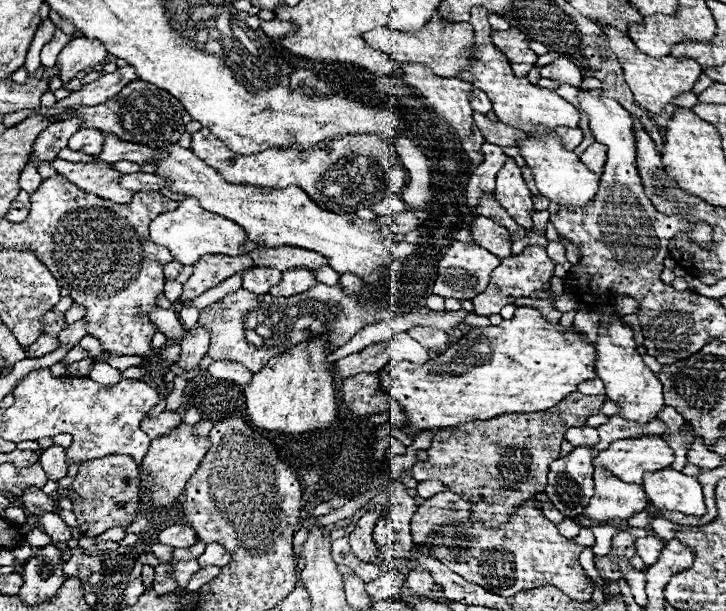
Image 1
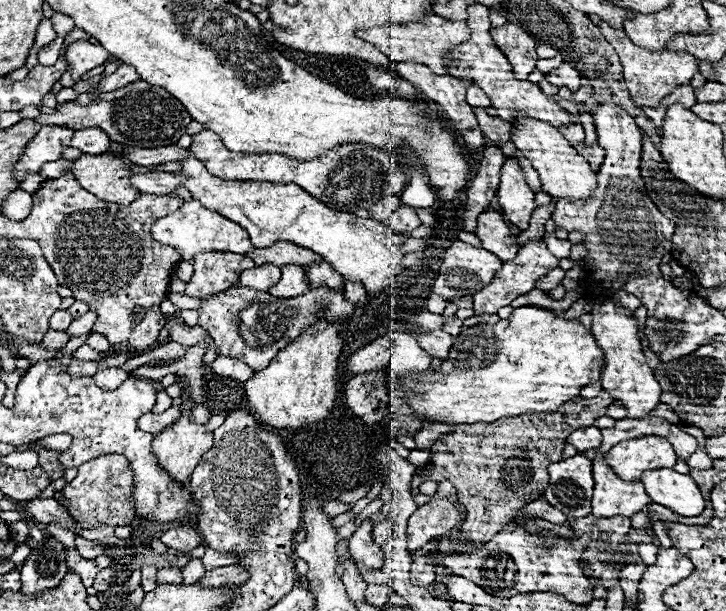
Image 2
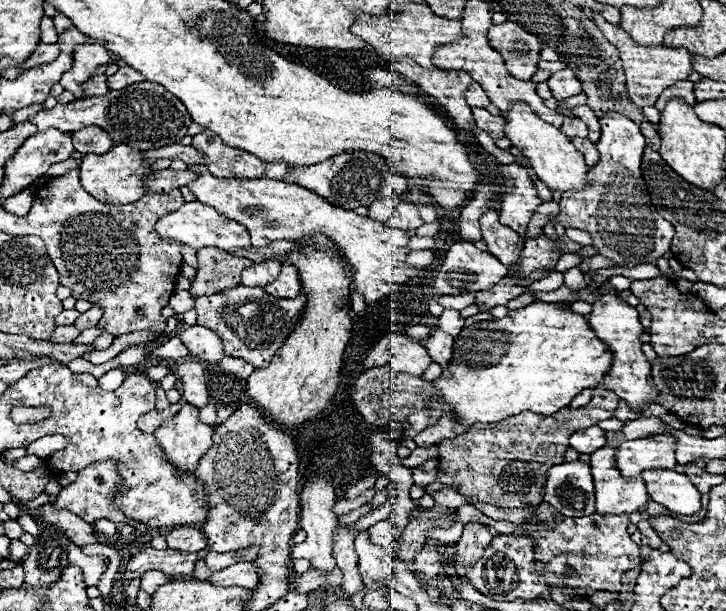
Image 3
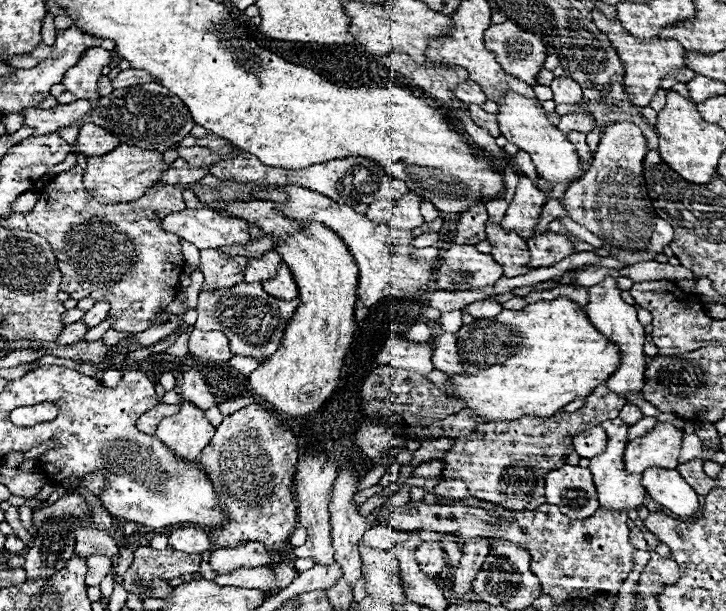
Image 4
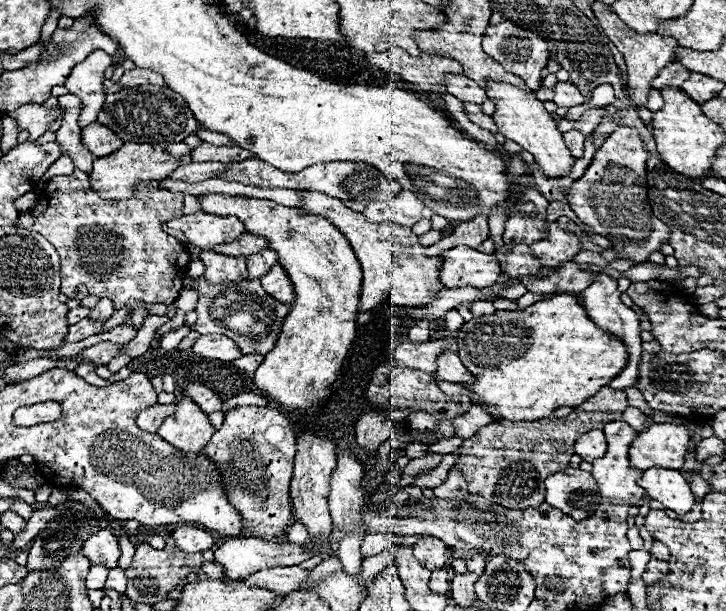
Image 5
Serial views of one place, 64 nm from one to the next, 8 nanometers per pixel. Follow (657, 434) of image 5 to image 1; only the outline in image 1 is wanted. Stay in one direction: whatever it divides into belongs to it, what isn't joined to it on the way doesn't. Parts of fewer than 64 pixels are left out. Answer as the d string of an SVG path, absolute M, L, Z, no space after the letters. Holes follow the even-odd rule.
M660 436L616 440L594 458L594 466L604 466L628 484L642 484L644 472L672 466L674 450Z

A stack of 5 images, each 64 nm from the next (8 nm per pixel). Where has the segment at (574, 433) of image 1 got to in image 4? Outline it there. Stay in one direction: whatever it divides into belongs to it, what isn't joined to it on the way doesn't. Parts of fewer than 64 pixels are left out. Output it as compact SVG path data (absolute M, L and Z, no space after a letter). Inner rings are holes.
M598 426L598 428L586 430L586 432L580 432L578 436L574 436L572 446L580 454L580 458L592 458L606 450L606 440L608 438L606 438L604 428Z

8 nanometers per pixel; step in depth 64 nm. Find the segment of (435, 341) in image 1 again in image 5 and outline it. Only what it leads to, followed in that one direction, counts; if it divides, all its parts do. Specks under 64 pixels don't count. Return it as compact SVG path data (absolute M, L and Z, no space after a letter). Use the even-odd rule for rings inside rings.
M446 352L444 356L438 358L438 370L436 370L436 376L444 382L452 382L452 384L472 384L474 376L462 366L458 354L452 354L452 352Z

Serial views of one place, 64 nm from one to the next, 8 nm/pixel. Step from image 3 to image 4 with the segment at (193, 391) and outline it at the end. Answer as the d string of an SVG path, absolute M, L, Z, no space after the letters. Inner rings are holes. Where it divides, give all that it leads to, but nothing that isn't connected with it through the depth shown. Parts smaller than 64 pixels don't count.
M188 370L184 372L182 378L182 398L196 404L200 410L210 410L212 406L216 406L216 400L210 392L210 388L204 384L202 376L198 374L198 370Z

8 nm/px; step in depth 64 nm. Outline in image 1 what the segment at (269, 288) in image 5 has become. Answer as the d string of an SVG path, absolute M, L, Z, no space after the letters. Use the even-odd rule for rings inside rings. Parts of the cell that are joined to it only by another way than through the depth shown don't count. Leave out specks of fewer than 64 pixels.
M292 268L290 272L282 272L282 280L278 286L270 288L268 294L276 296L276 298L288 298L300 292L310 290L316 284L312 272L306 272L306 268Z

